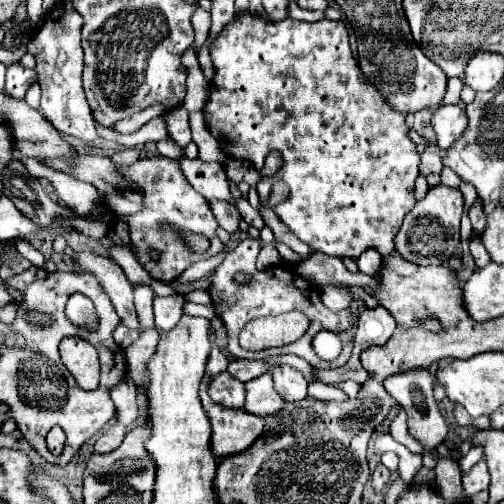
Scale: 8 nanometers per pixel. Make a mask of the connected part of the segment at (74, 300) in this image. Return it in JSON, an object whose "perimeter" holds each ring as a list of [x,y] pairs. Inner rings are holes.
{"perimeter":[[[74,293],[68,303],[66,303],[66,315],[72,319],[72,323],[76,323],[78,327],[86,327],[86,329],[96,329],[96,313],[94,313],[94,305],[92,301],[82,295],[82,293]]]}

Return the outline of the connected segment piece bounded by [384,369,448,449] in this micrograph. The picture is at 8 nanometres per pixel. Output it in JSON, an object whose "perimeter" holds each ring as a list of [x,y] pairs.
{"perimeter":[[[412,369],[412,371],[390,375],[384,381],[384,389],[406,411],[410,433],[416,439],[420,439],[426,445],[426,449],[434,449],[438,443],[446,441],[446,437],[448,437],[448,423],[446,423],[444,415],[438,409],[438,401],[434,399],[434,377],[432,377],[430,369]]]}

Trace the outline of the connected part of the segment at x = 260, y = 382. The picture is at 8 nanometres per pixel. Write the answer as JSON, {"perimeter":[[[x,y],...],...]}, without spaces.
{"perimeter":[[[270,371],[246,383],[246,405],[244,405],[244,409],[248,413],[266,419],[272,413],[282,411],[284,405],[286,405],[286,401],[274,389]]]}

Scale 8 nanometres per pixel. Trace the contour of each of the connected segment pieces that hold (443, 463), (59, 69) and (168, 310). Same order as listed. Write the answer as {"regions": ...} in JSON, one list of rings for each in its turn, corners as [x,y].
{"regions":[[[[438,457],[438,465],[436,465],[434,473],[436,473],[436,483],[438,483],[436,487],[442,495],[446,495],[448,501],[468,499],[462,489],[462,483],[460,483],[458,463],[454,463],[452,459],[446,459],[446,457]]],[[[60,3],[56,9],[50,11],[50,15],[44,19],[44,27],[36,29],[32,33],[32,39],[28,43],[28,51],[36,57],[36,69],[38,69],[38,85],[42,89],[40,99],[40,111],[44,117],[60,131],[74,135],[82,139],[84,143],[94,143],[98,139],[96,135],[96,123],[92,117],[92,109],[86,101],[84,89],[82,89],[82,47],[80,47],[80,29],[82,29],[82,17],[72,7],[72,3]]],[[[176,291],[168,297],[156,297],[154,299],[154,315],[156,315],[156,329],[170,331],[182,317],[182,309],[186,303],[186,293]]]]}

